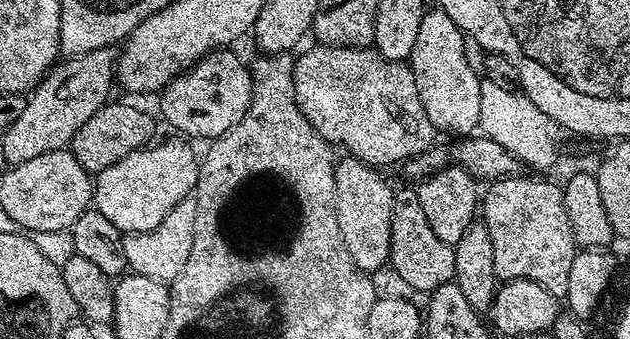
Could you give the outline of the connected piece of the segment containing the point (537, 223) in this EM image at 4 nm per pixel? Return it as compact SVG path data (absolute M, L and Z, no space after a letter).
M518 174L516 176L507 176L504 180L494 180L488 185L489 188L484 189L483 199L479 204L479 216L486 226L487 233L491 236L491 245L494 251L494 274L498 281L504 282L507 280L530 280L531 282L539 282L539 286L543 286L543 290L551 290L551 294L555 294L559 298L564 298L567 294L567 274L571 274L571 262L575 253L578 251L578 246L573 240L571 234L571 222L567 218L567 210L563 202L563 188L560 183L552 184L549 180L536 180L533 176L524 176Z

